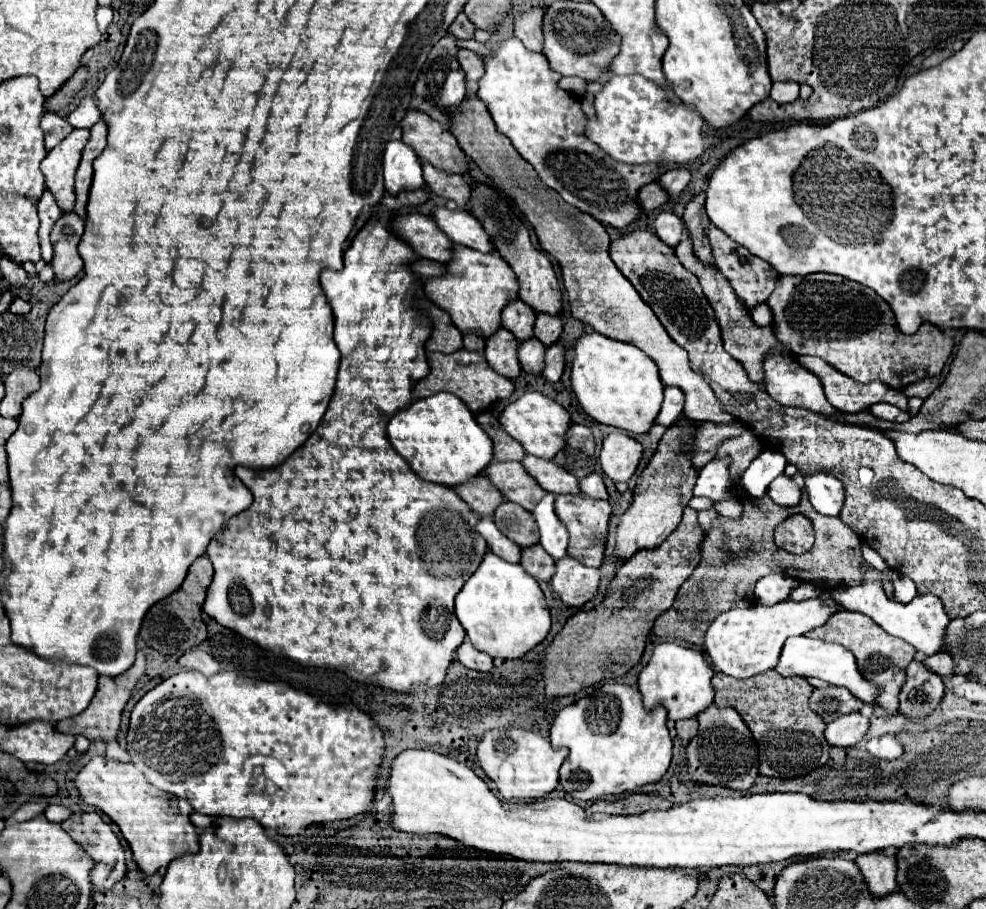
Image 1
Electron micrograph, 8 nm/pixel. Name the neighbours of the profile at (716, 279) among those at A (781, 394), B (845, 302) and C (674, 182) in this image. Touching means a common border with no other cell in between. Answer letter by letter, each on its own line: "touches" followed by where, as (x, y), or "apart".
A: touches (765, 359)
B: touches (779, 340)
C: apart

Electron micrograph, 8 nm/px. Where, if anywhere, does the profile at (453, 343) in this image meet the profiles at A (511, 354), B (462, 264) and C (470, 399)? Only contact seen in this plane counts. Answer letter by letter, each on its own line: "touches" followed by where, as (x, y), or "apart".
A: apart
B: touches (445, 312)
C: touches (444, 352)

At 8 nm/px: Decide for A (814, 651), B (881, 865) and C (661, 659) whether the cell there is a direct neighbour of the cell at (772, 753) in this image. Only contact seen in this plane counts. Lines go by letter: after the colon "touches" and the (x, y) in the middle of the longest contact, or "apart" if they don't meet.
A: touches (789, 676)
B: apart
C: touches (713, 687)

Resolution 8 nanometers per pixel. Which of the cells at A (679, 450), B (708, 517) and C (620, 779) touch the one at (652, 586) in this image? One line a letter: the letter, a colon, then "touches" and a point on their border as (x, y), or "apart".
A: touches (662, 542)
B: touches (699, 523)
C: touches (610, 680)

